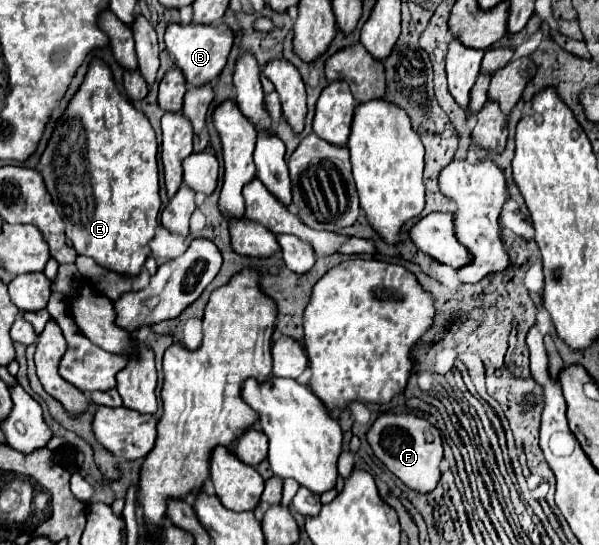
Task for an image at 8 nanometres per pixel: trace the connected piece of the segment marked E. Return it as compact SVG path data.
M93 60L87 76L73 96L67 112L59 120L53 138L49 140L43 156L43 180L53 196L77 254L93 258L101 268L121 276L137 278L143 262L151 254L149 242L159 226L159 173L158 143L155 132L143 112L139 112L115 86L111 70L101 60Z

